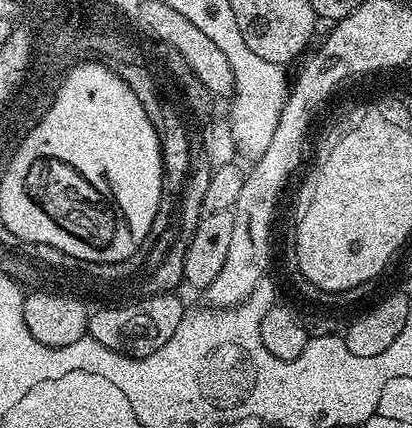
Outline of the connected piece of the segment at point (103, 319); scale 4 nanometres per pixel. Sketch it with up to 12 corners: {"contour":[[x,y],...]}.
{"contour":[[180,294],[110,305],[90,339],[142,359],[163,349],[187,310]]}

